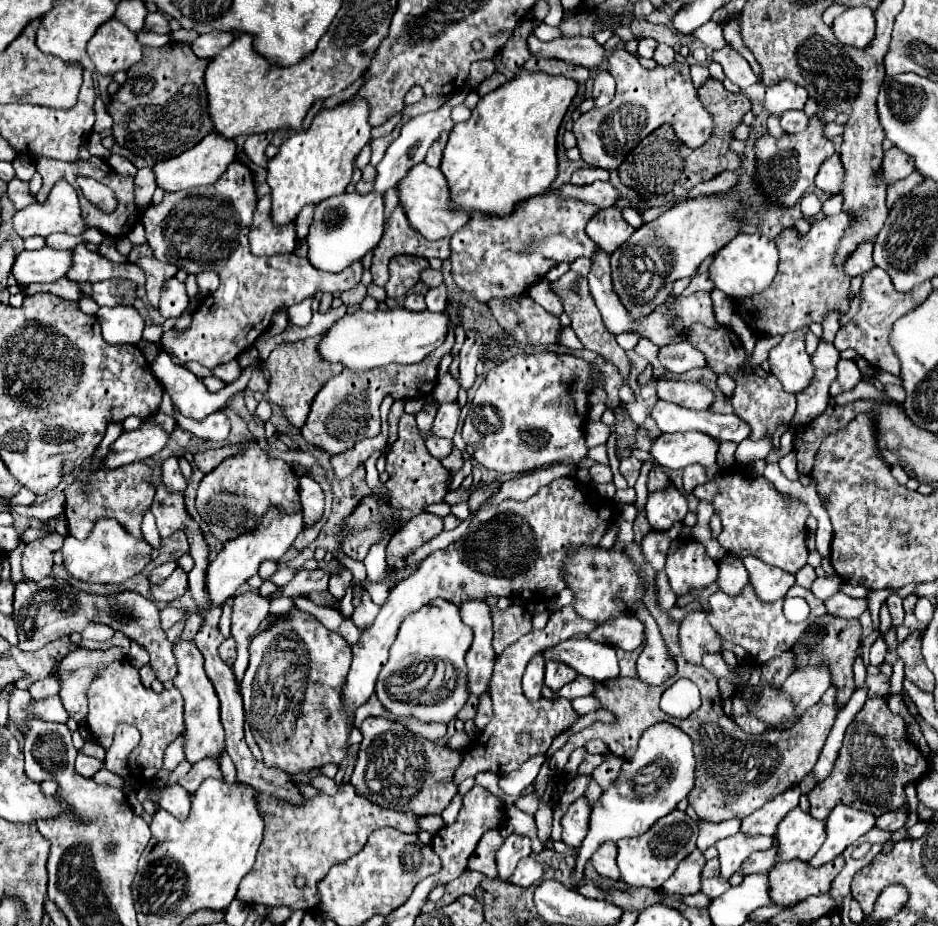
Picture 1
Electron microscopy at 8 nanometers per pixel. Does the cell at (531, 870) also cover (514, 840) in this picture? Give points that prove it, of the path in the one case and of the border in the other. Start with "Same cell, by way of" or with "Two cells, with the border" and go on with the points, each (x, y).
Two cells, with the border (507, 883), (507, 880), (511, 877), (511, 874), (513, 874), (514, 869), (517, 867), (519, 860), (524, 859), (524, 857), (530, 856)

